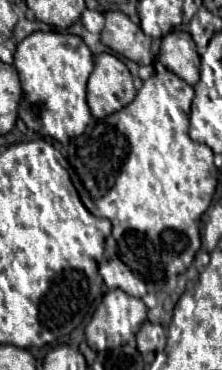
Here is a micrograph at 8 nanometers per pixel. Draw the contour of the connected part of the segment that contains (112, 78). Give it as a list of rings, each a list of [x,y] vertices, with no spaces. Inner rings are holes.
[[[113,54],[95,58],[95,70],[87,84],[87,104],[95,118],[105,118],[125,108],[135,98],[135,86],[127,66]]]

